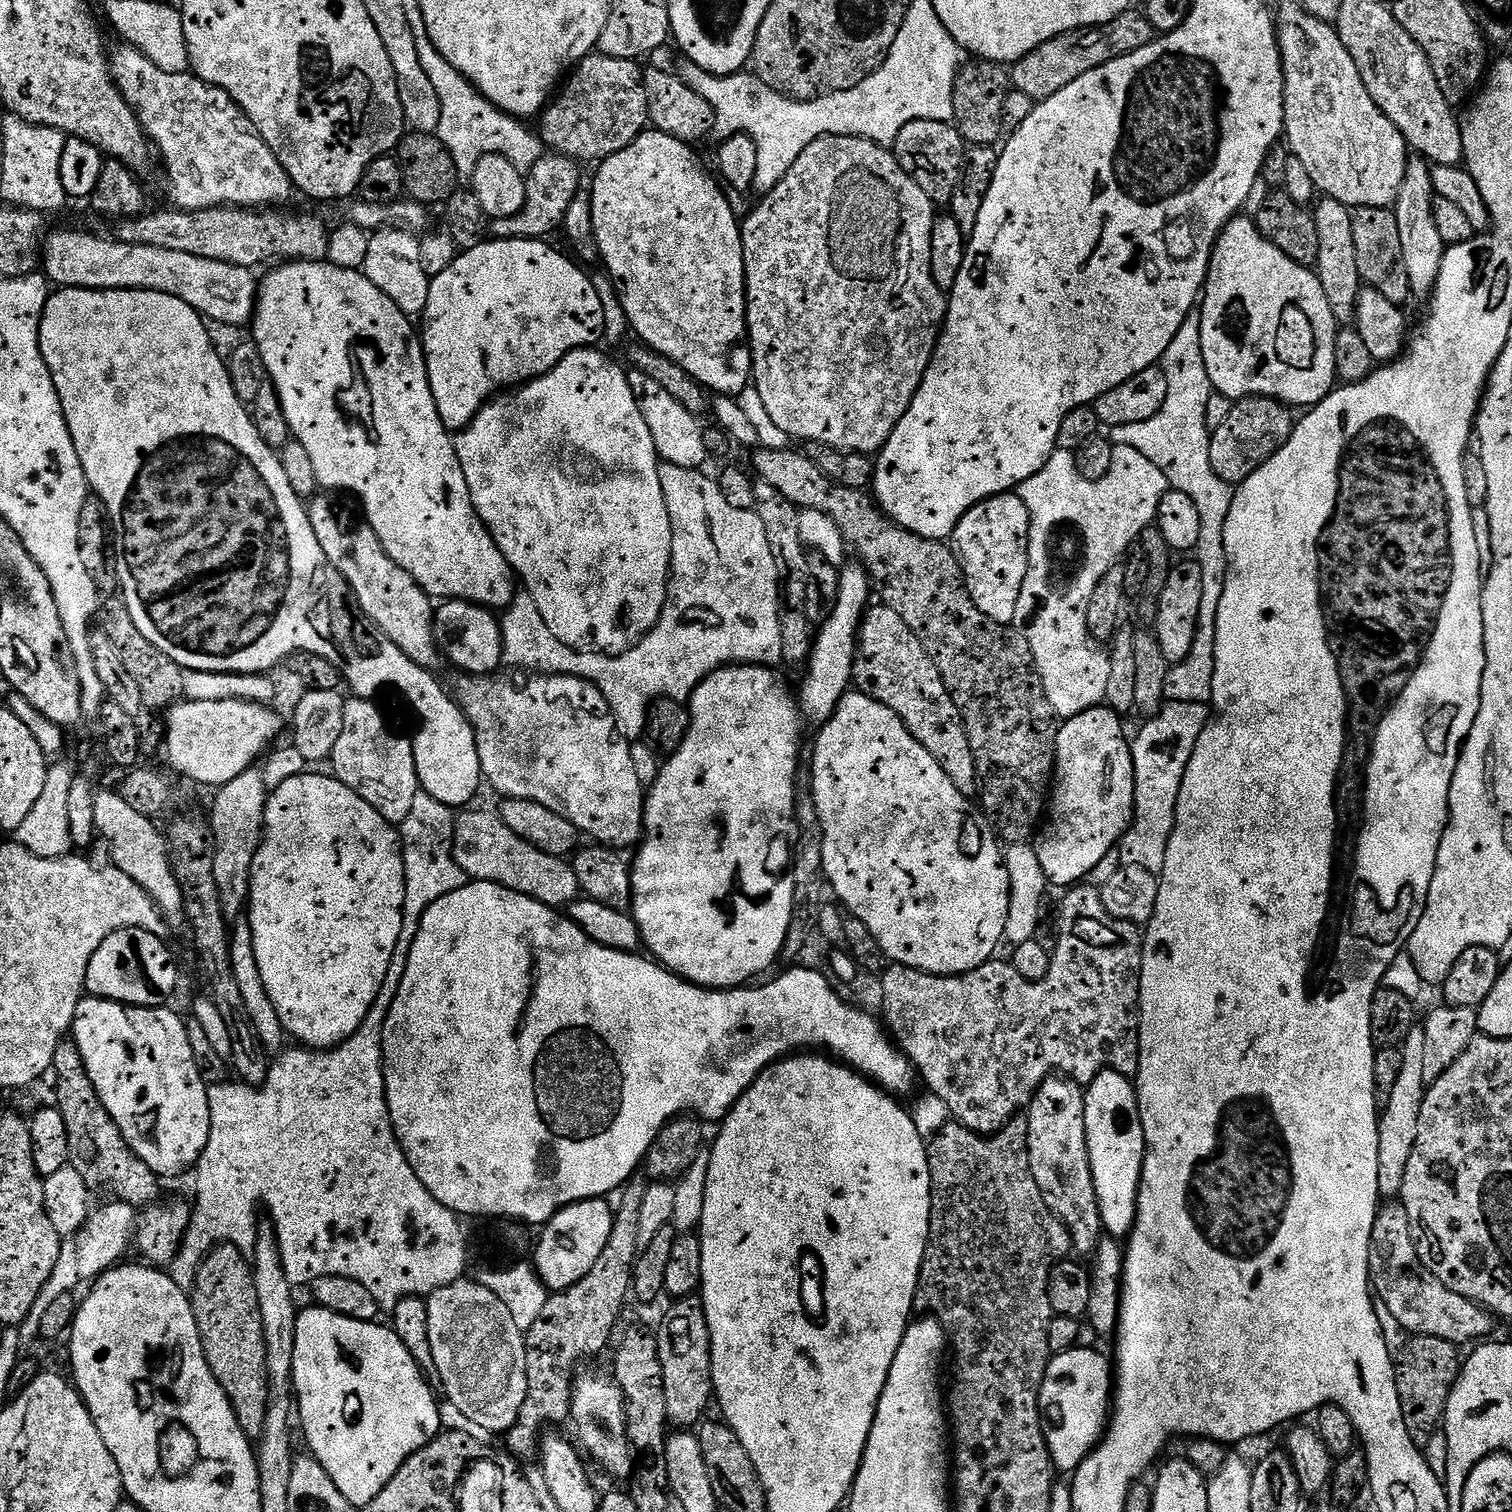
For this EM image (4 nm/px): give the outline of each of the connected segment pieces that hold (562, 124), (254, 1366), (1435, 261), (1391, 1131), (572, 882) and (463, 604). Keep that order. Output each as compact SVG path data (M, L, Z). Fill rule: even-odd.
M595 52L581 60L568 79L570 80L568 84L566 82L563 85L565 88L560 96L558 94L540 116L541 141L555 155L570 157L584 164L592 160L599 162L613 156L618 150L624 149L649 125L649 106L646 99L643 67L637 61L610 58Z
M217 1244L202 1262L198 1270L196 1287L190 1293L194 1318L202 1338L206 1362L218 1378L222 1390L232 1403L234 1414L249 1438L264 1435L264 1419L268 1413L268 1371L266 1370L266 1342L262 1330L262 1310L258 1306L256 1273L249 1257L233 1244Z
M1409 155L1404 181L1394 205L1398 218L1398 238L1402 241L1402 258L1406 261L1406 278L1410 278L1412 296L1424 301L1427 301L1436 289L1446 251L1432 205L1432 169L1433 165L1423 156Z
M1423 1027L1410 1030L1402 1045L1404 1057L1402 1070L1398 1073L1398 1083L1390 1093L1390 1102L1379 1113L1378 1130L1378 1190L1381 1197L1399 1197L1402 1180L1406 1178L1406 1164L1410 1162L1410 1153L1418 1142L1418 1114L1422 1114L1422 1102L1426 1091L1426 1082L1422 1078L1422 1061L1426 1054L1426 1034Z
M472 810L461 811L456 816L456 829L452 835L454 862L458 862L458 866L462 866L462 870L467 876L472 880L485 880L501 884L503 888L509 888L518 894L532 896L538 902L557 910L563 909L578 899L581 895L578 878L574 874L571 863L565 857L546 854L535 848L530 842L518 838L518 834L514 834L514 830L510 830L510 826L506 826L506 822L502 822L502 818L495 811L468 811Z
M445 600L434 612L434 635L439 651L461 673L486 676L501 667L504 658L502 630L497 613L469 600Z

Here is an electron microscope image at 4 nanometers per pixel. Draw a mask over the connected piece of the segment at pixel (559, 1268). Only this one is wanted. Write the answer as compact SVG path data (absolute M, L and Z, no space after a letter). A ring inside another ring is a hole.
M604 1198L594 1200L579 1200L576 1204L570 1204L567 1208L560 1209L547 1224L543 1225L540 1241L535 1241L536 1260L534 1267L536 1273L542 1278L542 1282L552 1292L561 1292L574 1282L586 1278L590 1274L590 1266L598 1262L598 1254L606 1247L606 1238L610 1238L613 1205Z

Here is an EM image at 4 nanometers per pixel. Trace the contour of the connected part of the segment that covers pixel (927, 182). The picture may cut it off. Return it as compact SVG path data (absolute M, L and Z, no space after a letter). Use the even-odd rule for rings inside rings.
M915 120L906 126L898 134L894 145L896 161L926 190L926 194L932 199L933 205L951 205L954 186L958 186L960 171L964 169L964 154L966 141L960 132L947 120Z

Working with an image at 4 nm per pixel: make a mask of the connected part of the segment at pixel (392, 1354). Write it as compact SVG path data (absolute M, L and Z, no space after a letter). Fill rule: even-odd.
M311 1306L299 1313L296 1318L296 1333L294 1334L294 1366L292 1367L292 1386L294 1389L294 1404L298 1409L298 1424L300 1416L300 1424L304 1427L304 1436L308 1439L307 1451L316 1457L317 1462L322 1466L322 1470L326 1470L326 1474L330 1474L330 1482L334 1482L334 1486L338 1486L338 1490L342 1494L342 1498L346 1498L346 1502L350 1502L353 1509L363 1510L367 1504L374 1502L374 1498L378 1498L378 1494L382 1494L382 1490L386 1486L386 1482L390 1482L390 1478L394 1478L394 1474L398 1474L398 1470L403 1464L410 1460L414 1453L422 1450L432 1440L435 1440L442 1431L440 1425L440 1408L436 1405L436 1396L433 1385L429 1384L424 1378L424 1373L420 1371L420 1367L416 1364L416 1359L410 1354L410 1350L406 1350L406 1346L402 1346L402 1338L398 1338L398 1334L393 1332L391 1327L380 1325L380 1322L370 1320L355 1320L354 1318L346 1318L342 1314L334 1314L330 1310L319 1306Z

